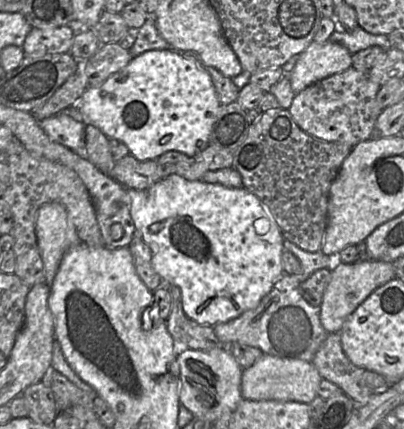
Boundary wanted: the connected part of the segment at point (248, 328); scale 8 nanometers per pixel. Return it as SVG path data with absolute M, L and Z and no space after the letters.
M286 239L283 250L291 252L300 261L302 273L283 274L255 308L226 323L216 324L213 330L223 345L239 342L257 347L264 354L311 362L329 333L321 325L320 307L310 305L303 298L300 286L316 270L328 268L332 271L341 262L338 254L327 256L321 251L307 252Z

